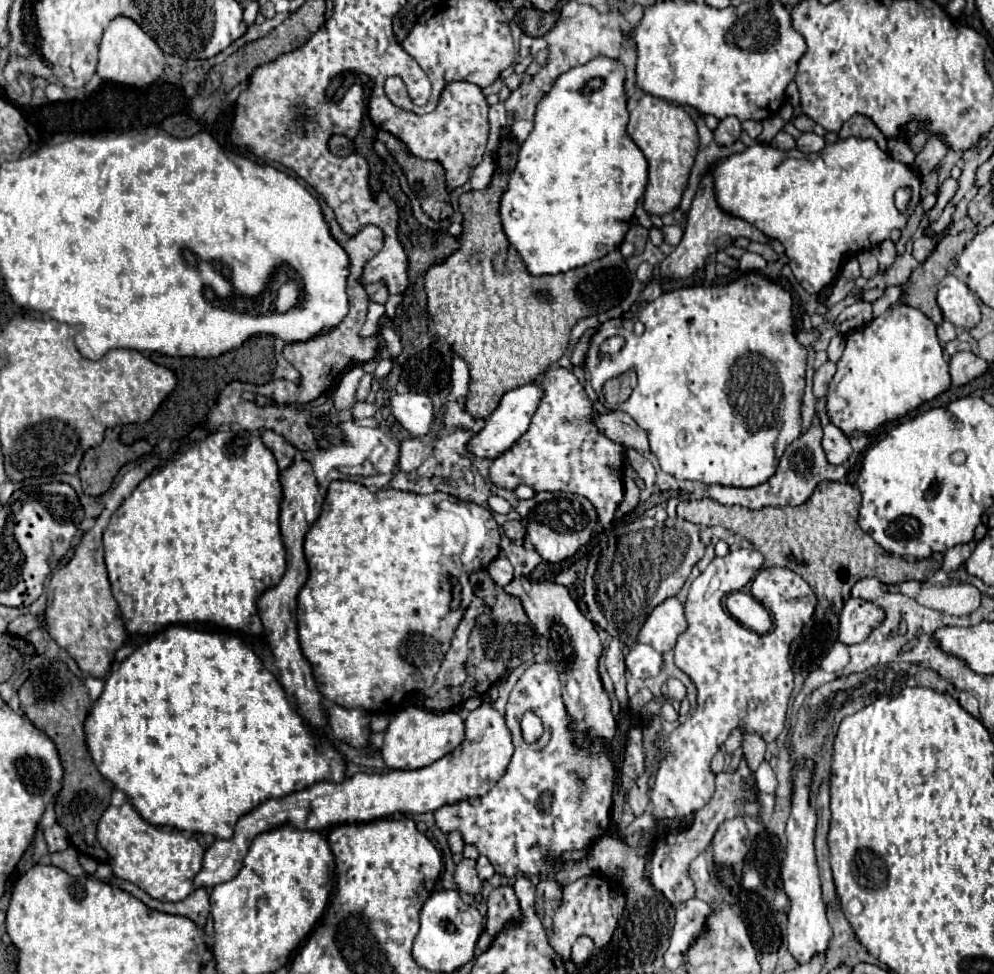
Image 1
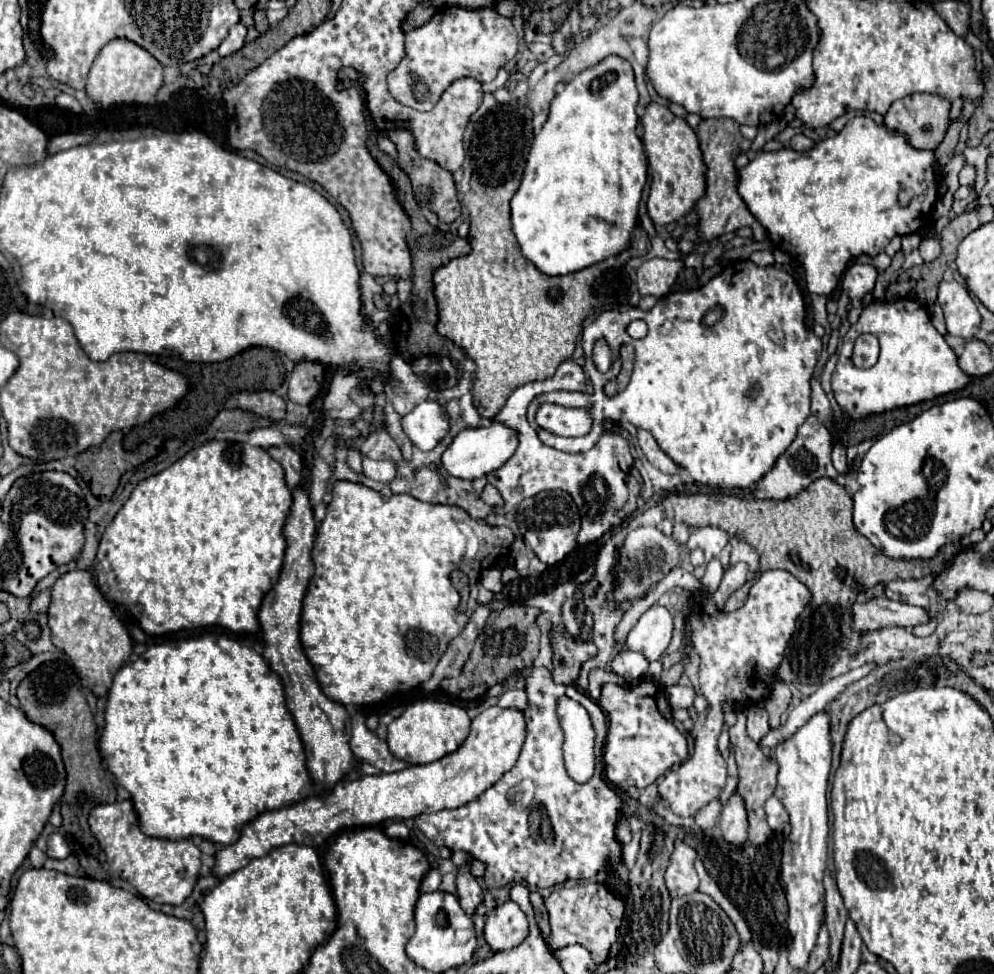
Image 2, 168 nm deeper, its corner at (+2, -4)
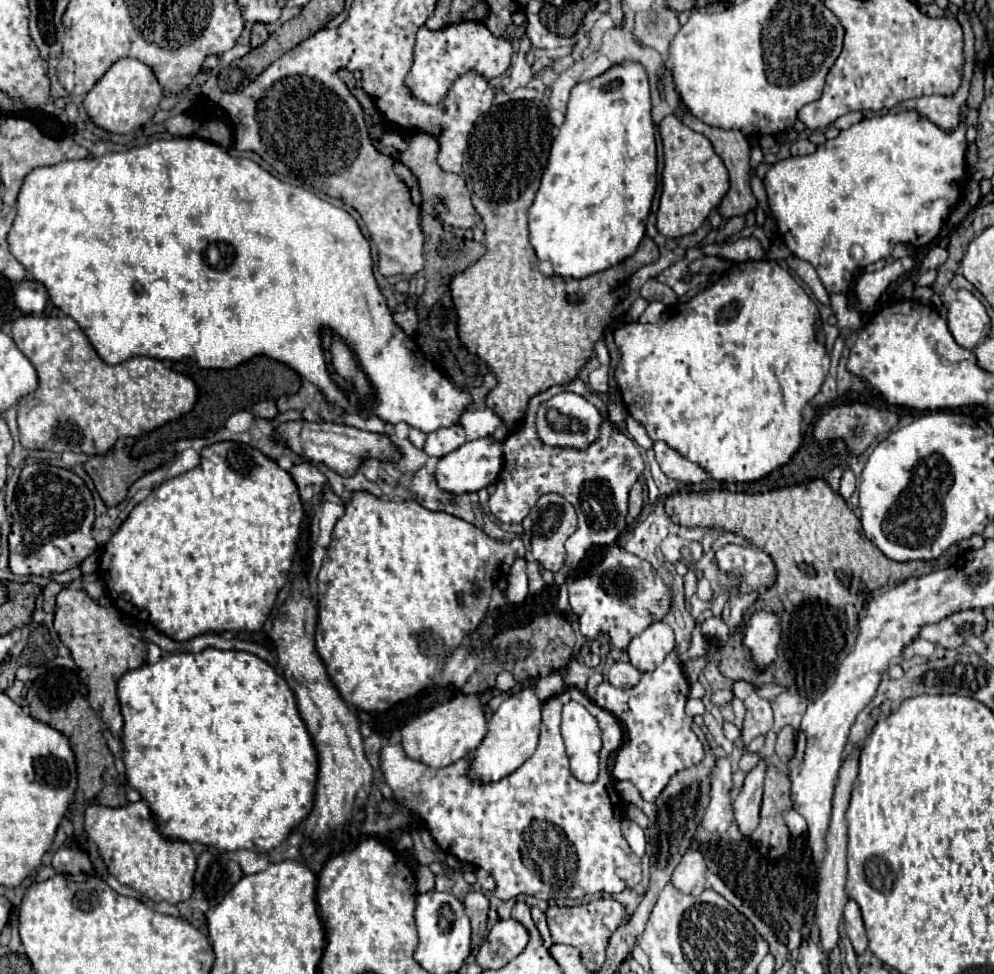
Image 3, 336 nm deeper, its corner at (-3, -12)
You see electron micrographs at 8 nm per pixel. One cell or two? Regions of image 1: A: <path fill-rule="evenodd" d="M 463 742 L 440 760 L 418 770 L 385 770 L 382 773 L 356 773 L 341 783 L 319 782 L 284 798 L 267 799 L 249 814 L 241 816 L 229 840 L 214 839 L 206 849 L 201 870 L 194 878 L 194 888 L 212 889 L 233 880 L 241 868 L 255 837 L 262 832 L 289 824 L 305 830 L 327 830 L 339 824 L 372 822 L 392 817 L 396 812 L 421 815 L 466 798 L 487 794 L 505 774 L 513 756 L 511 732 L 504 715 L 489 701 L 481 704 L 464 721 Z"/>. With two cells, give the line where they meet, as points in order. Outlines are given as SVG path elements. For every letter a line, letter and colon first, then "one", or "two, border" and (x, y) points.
A: one

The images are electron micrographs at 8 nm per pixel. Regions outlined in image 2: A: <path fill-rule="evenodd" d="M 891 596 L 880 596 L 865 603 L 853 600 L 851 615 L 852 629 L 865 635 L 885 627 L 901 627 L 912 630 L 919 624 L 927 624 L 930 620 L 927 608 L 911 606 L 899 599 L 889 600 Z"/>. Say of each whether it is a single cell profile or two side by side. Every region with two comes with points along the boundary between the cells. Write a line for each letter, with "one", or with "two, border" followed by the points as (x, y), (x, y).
A: one

